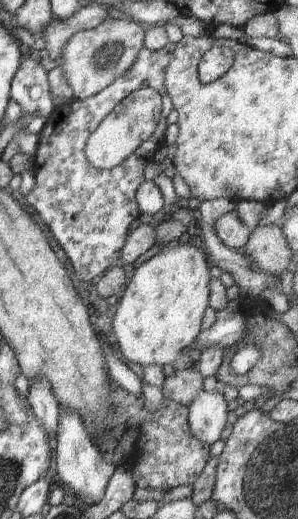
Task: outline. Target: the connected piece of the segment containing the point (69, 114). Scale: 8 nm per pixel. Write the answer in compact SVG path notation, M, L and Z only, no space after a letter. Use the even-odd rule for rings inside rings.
M169 42L166 47L157 51L142 47L137 54L134 64L121 76L116 78L110 86L101 90L97 95L85 99L73 99L66 104L56 107L45 121L45 125L39 135L37 153L32 158L35 173L35 185L31 193L26 195L26 200L34 206L44 222L50 227L54 238L67 254L72 262L75 274L86 282L94 280L106 268L112 266L121 257L121 250L128 238L130 223L139 218L139 206L136 198L136 191L144 179L144 168L148 162L152 162L154 154L165 144L165 132L167 128L166 118L173 110L171 98L165 87L165 70L173 57L173 50L177 44ZM150 87L157 90L162 97L164 113L161 115L160 126L154 131L150 138L142 143L130 156L130 159L123 165L106 169L97 169L86 156L84 147L88 138L95 128L102 122L102 119L121 101L135 90Z

